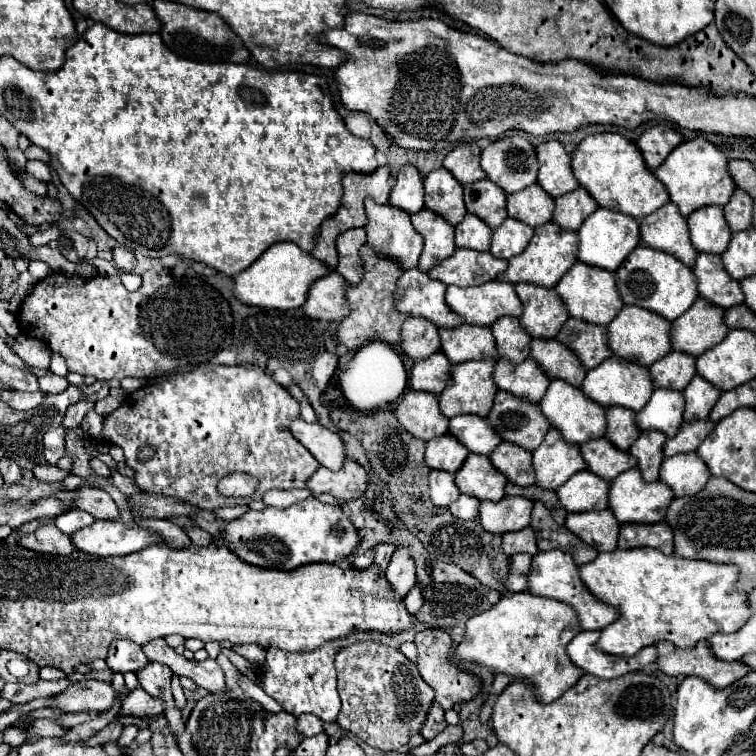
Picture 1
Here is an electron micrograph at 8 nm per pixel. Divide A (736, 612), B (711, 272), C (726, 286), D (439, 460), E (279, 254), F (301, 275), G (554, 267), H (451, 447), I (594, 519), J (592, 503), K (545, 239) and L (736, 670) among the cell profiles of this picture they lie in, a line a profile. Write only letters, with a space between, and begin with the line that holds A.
A
B C
D H
E F
G K
I
J
L

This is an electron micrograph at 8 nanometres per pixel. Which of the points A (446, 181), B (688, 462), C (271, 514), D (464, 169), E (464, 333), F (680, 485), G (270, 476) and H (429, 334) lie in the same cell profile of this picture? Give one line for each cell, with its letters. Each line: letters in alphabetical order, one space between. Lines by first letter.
A
B F
C
D
E
G
H

